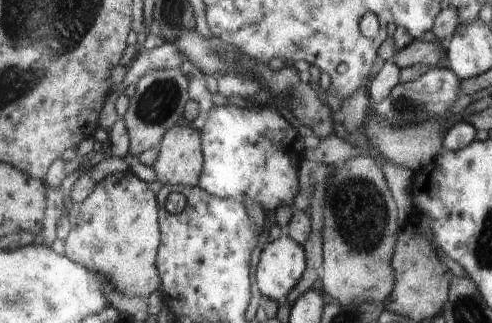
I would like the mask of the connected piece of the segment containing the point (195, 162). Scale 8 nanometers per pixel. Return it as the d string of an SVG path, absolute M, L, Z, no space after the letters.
M178 125L166 135L155 171L163 185L200 187L205 151L200 130Z

